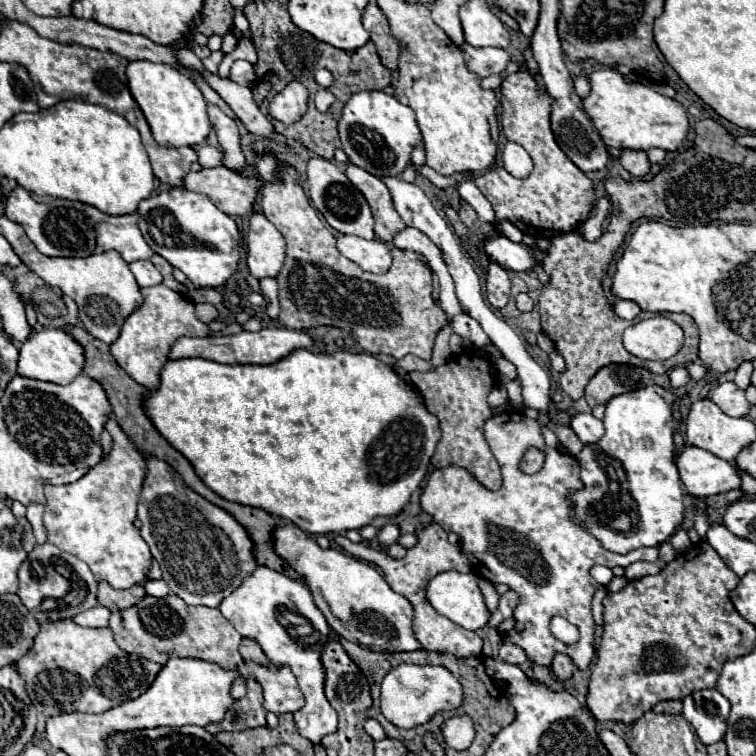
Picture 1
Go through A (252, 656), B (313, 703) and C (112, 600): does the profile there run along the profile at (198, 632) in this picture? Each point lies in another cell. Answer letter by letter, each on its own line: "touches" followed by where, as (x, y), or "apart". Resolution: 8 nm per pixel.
A: touches (239, 652)
B: touches (229, 622)
C: touches (129, 606)

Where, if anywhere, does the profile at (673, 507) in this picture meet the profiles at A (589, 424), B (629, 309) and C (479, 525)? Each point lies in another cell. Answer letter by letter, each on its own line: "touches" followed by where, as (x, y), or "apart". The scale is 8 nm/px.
A: touches (601, 434)
B: apart
C: touches (587, 530)

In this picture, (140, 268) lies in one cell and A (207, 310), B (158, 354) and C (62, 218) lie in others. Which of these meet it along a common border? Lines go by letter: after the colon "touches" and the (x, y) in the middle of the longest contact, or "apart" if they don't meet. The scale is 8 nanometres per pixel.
A: apart
B: touches (150, 286)
C: touches (139, 260)

